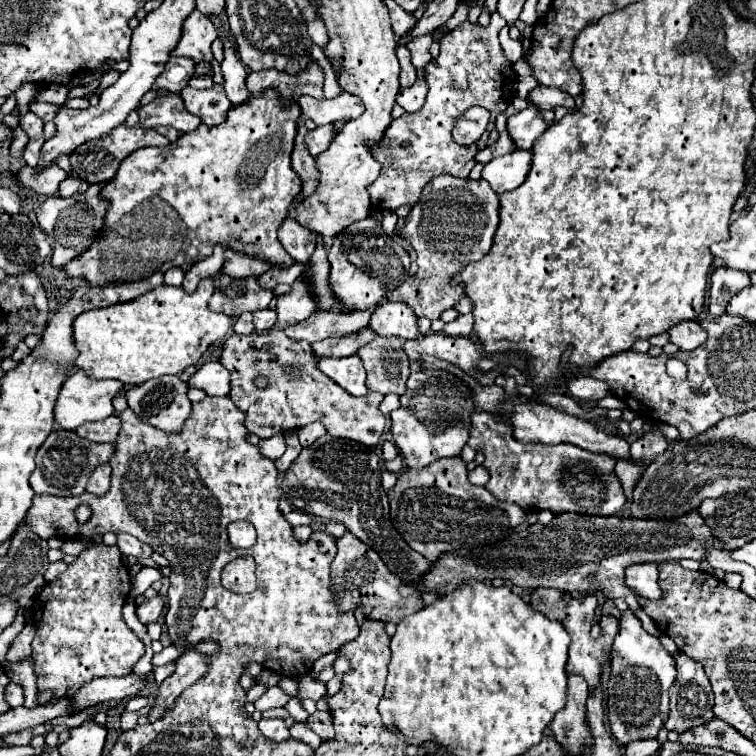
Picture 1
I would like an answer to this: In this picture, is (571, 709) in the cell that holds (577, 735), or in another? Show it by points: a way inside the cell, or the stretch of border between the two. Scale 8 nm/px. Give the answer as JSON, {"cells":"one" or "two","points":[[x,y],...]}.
{"cells":"one","points":[[576,722]]}

